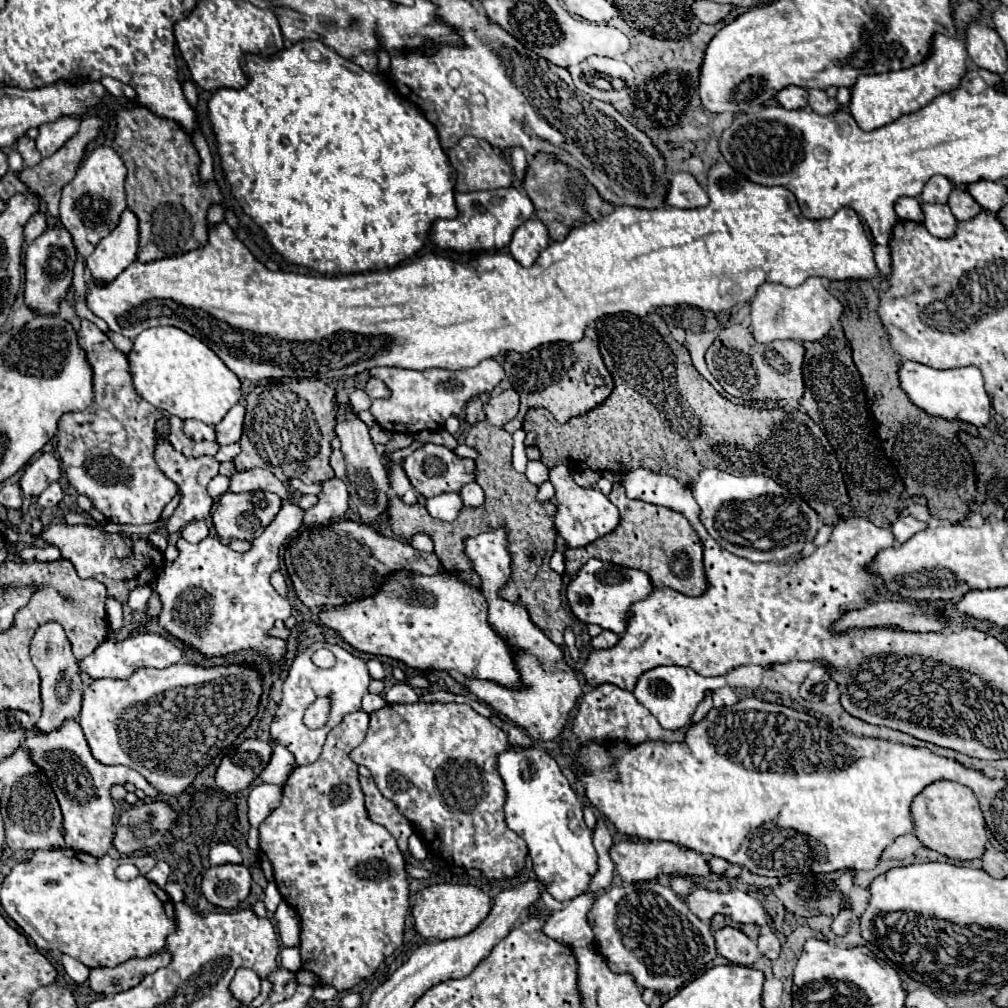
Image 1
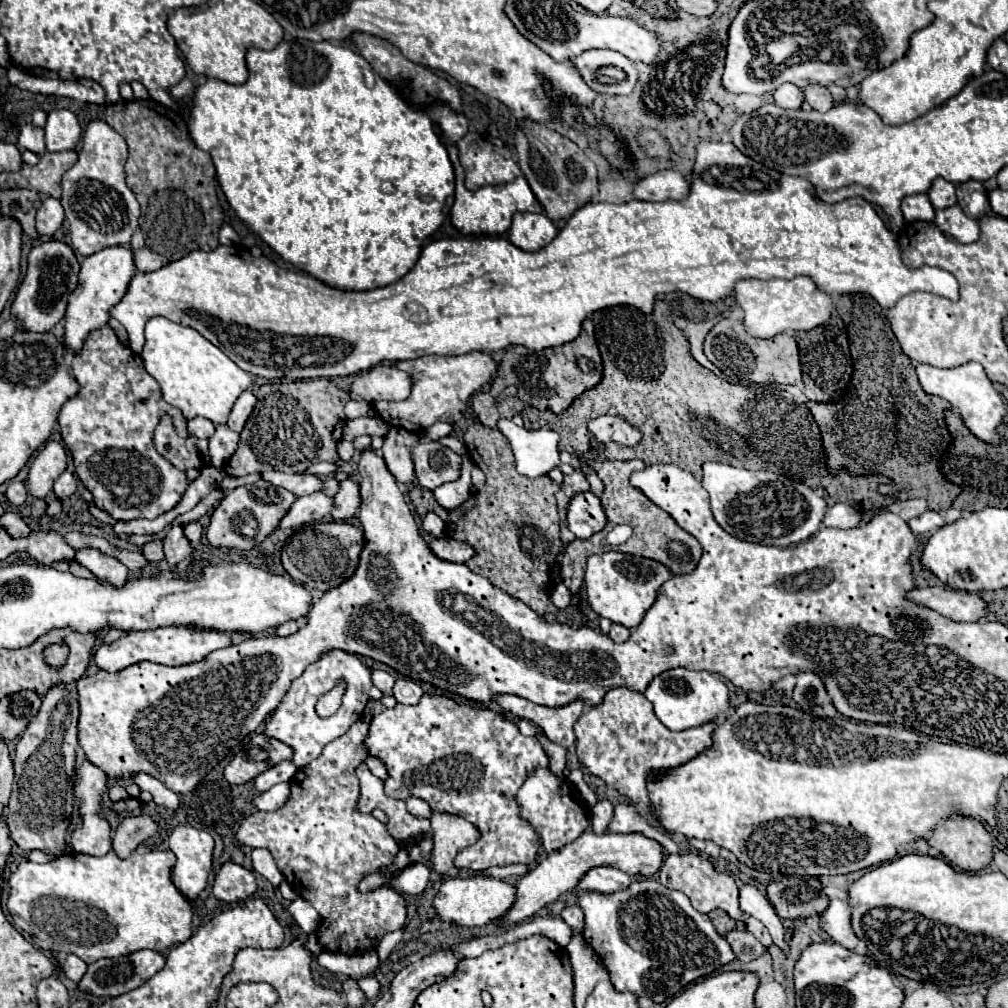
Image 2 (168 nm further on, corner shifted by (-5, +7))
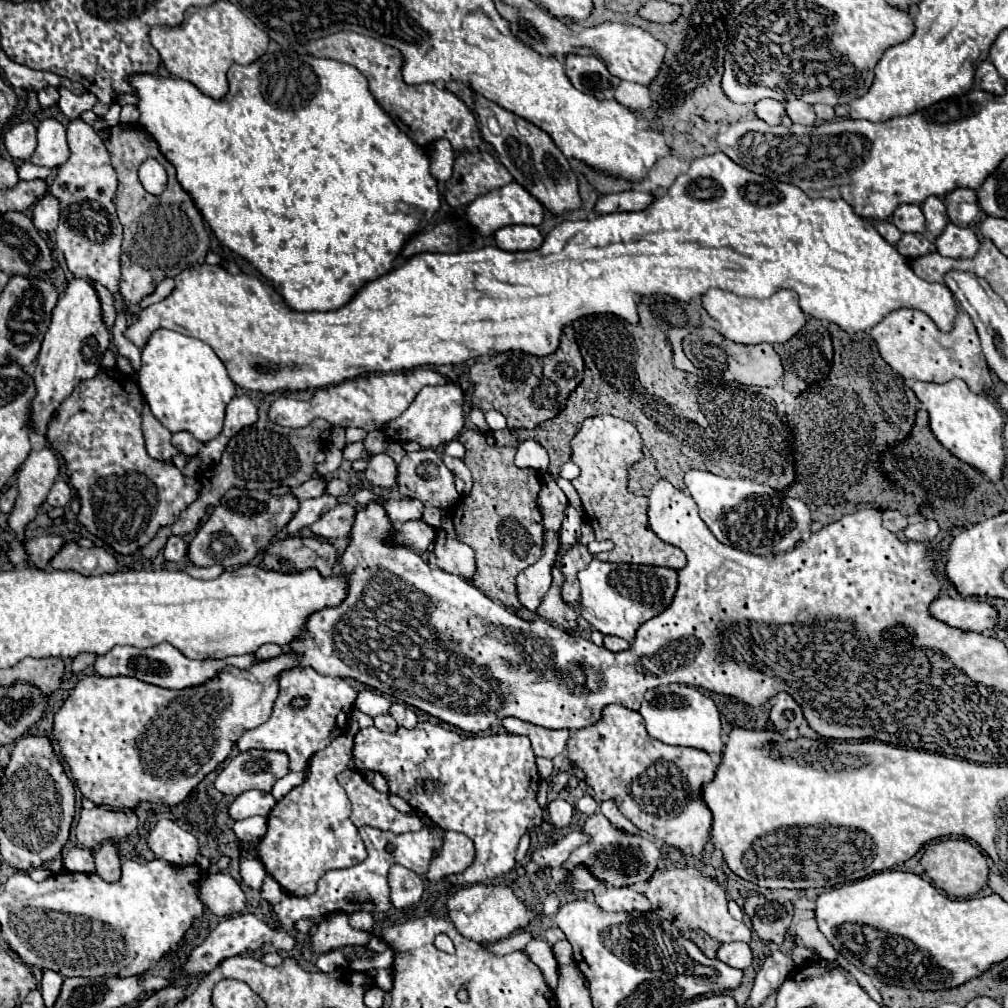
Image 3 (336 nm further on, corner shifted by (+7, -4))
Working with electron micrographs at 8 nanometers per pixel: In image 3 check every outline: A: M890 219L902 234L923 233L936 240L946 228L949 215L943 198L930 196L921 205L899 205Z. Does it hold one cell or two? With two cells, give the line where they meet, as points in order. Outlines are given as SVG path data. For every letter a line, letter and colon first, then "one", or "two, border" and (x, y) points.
A: two, border (921, 205), (921, 211), (925, 219), (925, 233)

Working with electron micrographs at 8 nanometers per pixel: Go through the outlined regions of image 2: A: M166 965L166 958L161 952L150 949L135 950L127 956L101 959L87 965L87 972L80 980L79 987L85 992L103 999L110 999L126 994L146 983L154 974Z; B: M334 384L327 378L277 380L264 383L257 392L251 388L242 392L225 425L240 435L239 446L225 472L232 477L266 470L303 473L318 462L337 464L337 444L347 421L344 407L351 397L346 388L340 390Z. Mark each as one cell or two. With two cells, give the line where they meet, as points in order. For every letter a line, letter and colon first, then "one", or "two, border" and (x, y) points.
A: one
B: two, border (255, 392), (256, 403), (245, 420), (241, 433)

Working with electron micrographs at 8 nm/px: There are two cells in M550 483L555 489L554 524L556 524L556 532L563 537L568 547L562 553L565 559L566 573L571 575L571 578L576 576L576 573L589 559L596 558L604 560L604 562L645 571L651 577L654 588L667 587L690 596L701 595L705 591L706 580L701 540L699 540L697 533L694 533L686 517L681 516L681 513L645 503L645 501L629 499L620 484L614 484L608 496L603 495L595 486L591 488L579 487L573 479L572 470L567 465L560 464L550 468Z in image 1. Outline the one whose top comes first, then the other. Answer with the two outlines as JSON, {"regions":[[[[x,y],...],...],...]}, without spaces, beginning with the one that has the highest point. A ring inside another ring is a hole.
{"regions":[[[[560,464],[550,468],[550,483],[555,489],[556,532],[563,537],[568,548],[585,547],[599,537],[611,533],[619,525],[618,509],[609,501],[608,496],[603,495],[595,486],[579,487],[573,479],[572,470],[567,465]]],[[[620,484],[613,485],[608,498],[618,509],[619,525],[611,533],[599,537],[585,547],[565,549],[562,553],[566,573],[574,578],[589,559],[596,558],[645,571],[651,577],[654,588],[667,587],[685,595],[701,595],[706,588],[703,547],[699,536],[694,533],[686,517],[672,509],[629,499]]]]}

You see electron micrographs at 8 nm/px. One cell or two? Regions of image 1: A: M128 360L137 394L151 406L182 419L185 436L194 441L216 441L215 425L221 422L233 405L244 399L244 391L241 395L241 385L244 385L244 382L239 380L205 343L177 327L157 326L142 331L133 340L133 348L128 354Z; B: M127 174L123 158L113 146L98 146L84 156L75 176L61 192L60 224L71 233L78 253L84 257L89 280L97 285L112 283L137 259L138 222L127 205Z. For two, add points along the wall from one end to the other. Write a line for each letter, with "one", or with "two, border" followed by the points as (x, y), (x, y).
A: two, border (184, 421), (189, 418), (201, 420), (213, 428)
B: two, border (127, 207), (120, 215), (119, 222), (113, 230), (84, 258)

